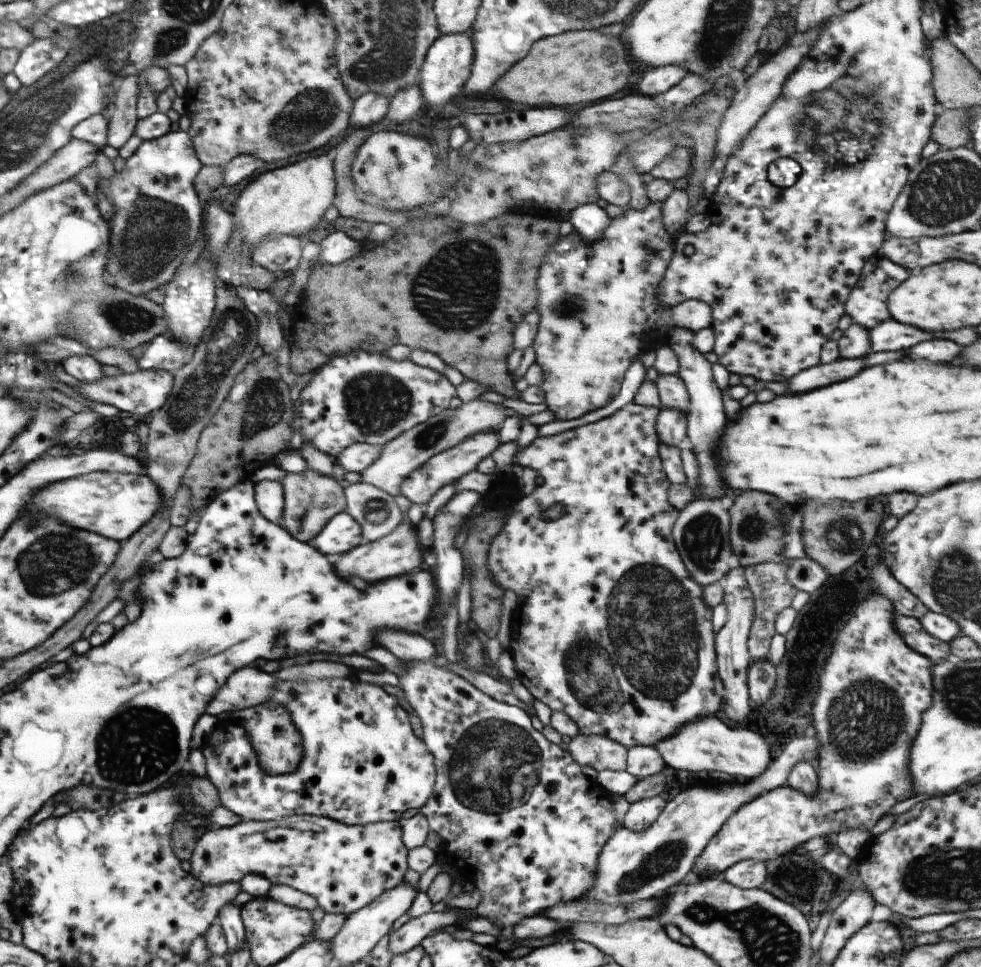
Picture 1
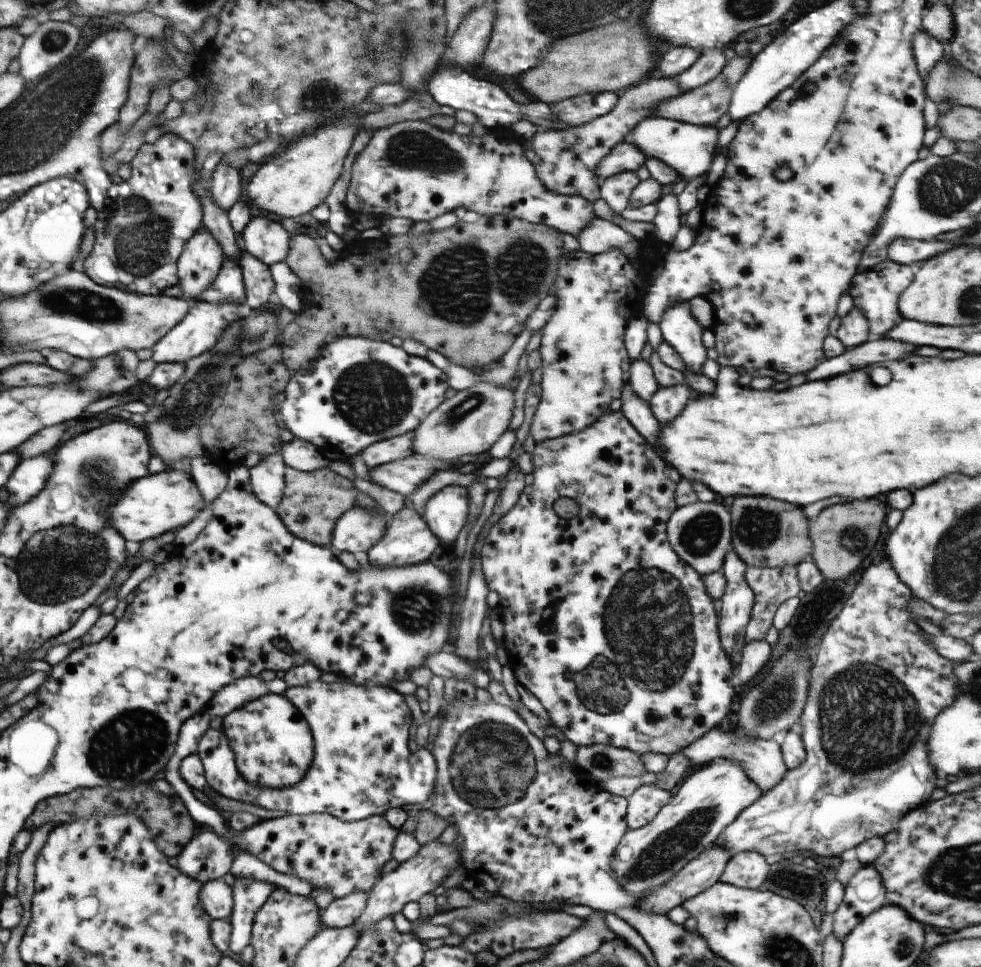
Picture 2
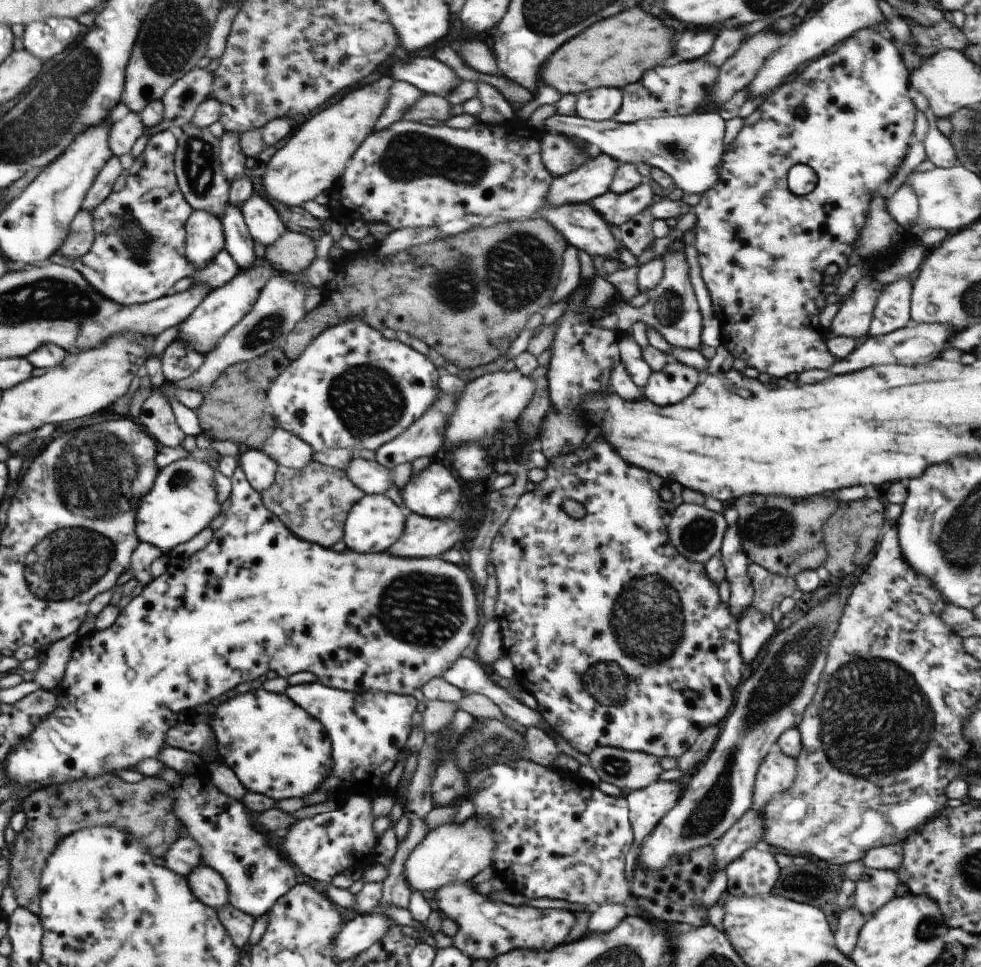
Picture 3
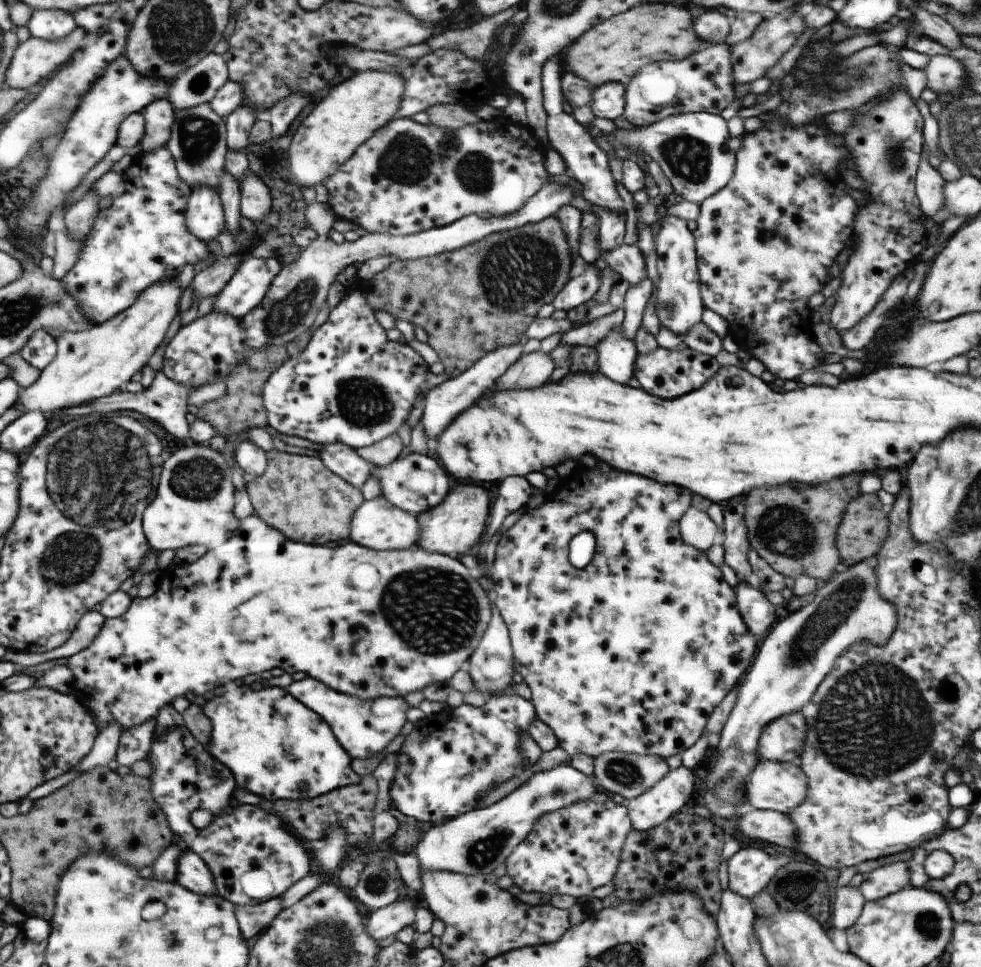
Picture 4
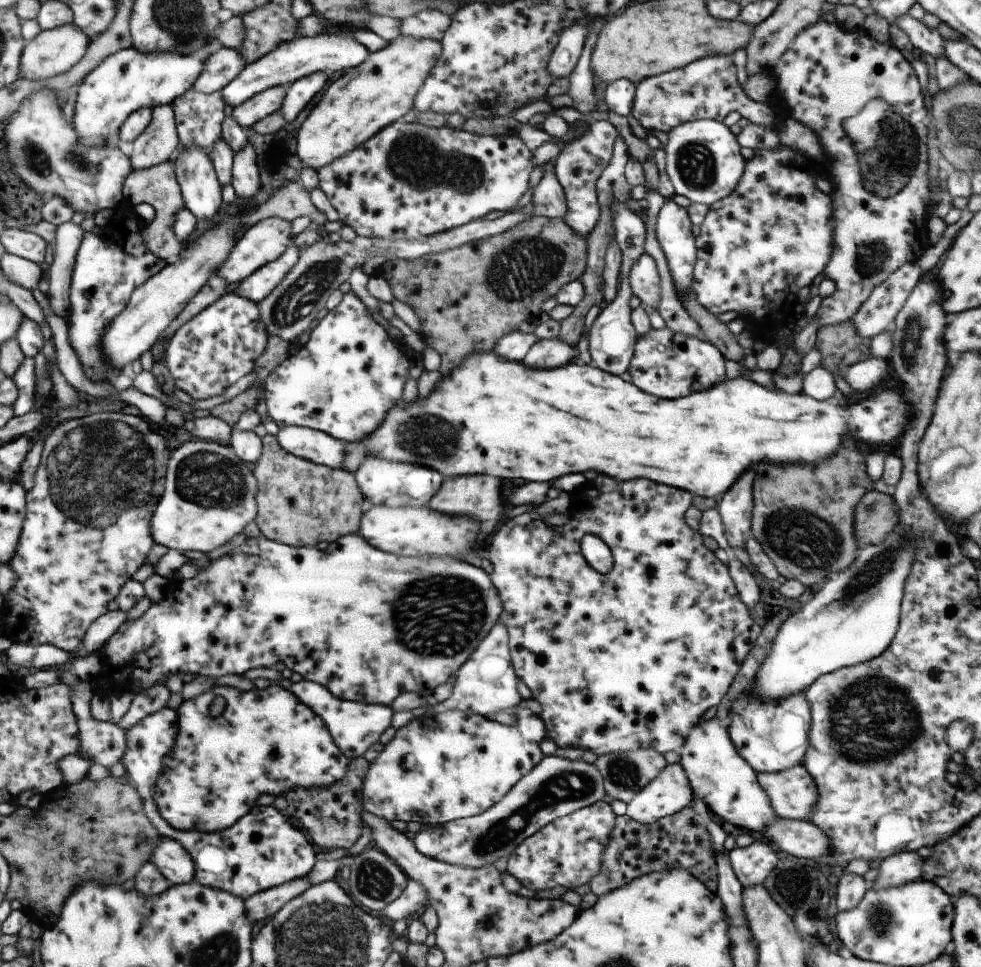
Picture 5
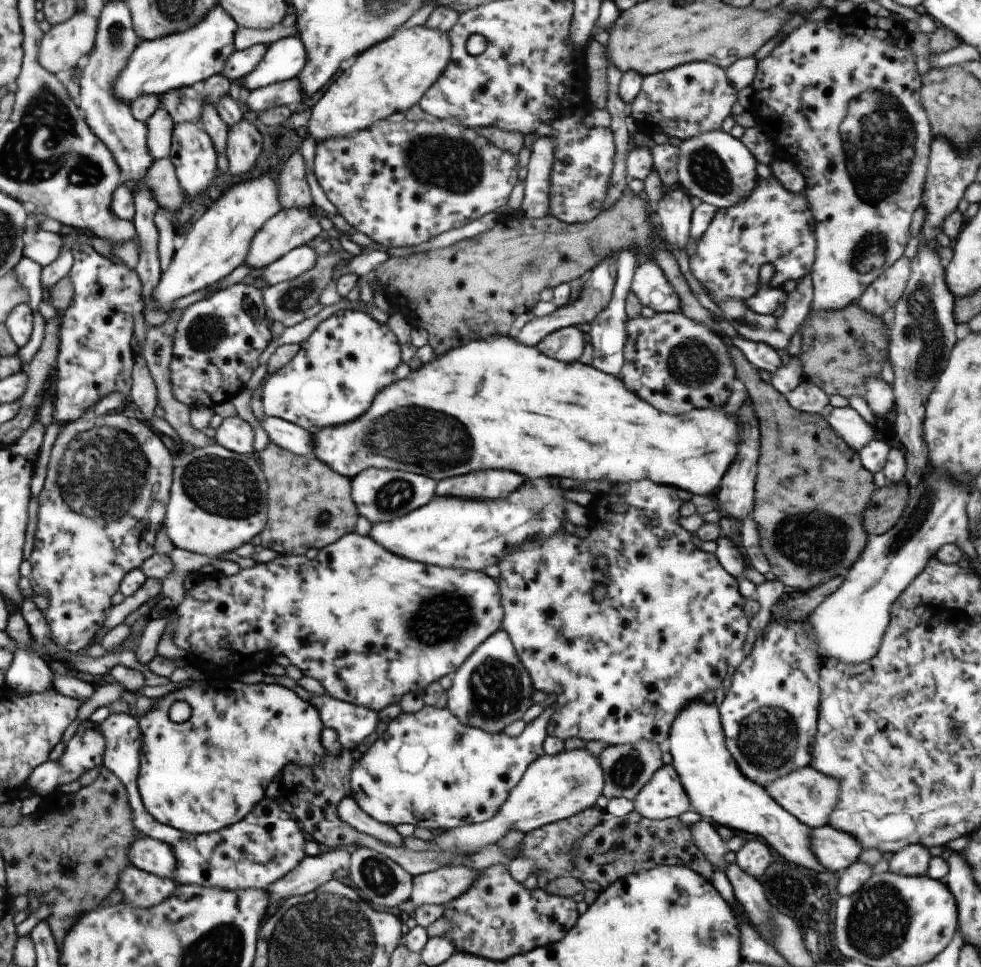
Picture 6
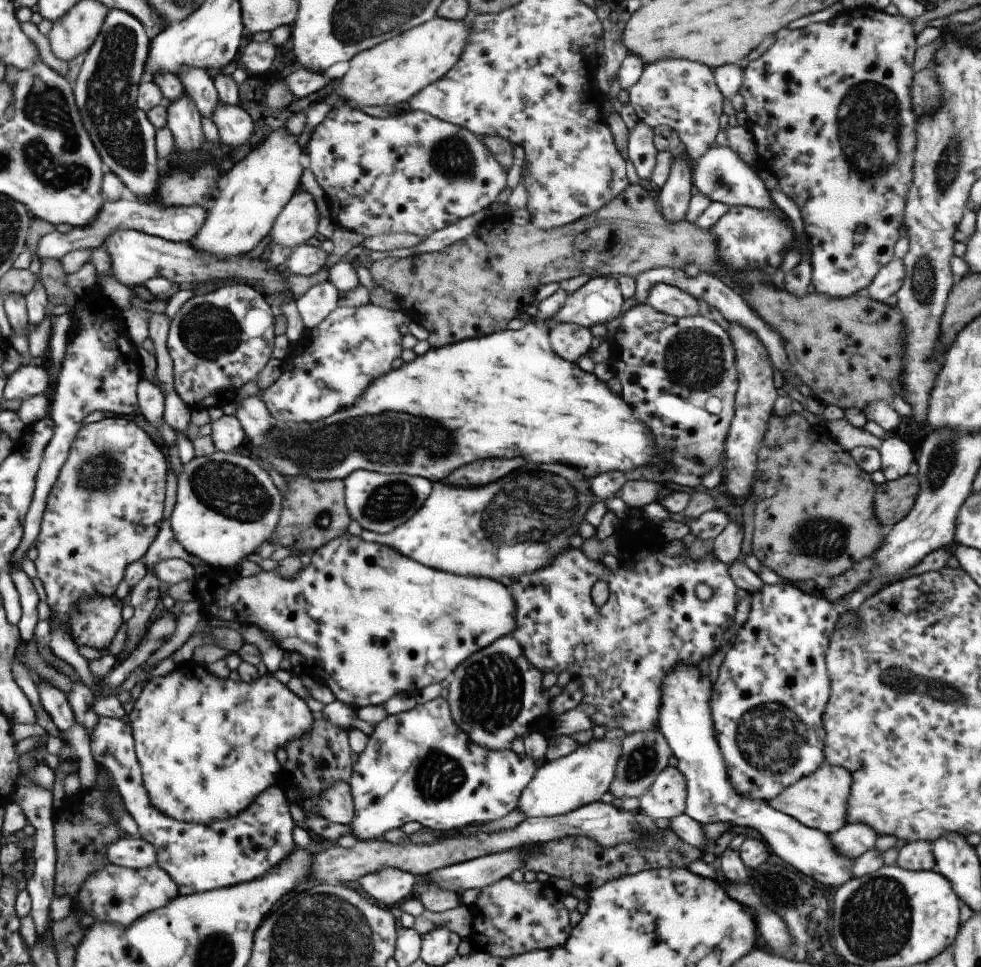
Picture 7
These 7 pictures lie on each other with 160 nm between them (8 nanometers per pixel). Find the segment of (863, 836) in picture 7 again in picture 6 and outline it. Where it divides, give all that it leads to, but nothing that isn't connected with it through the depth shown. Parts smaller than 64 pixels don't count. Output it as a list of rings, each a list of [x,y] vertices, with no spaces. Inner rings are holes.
[[[828,824],[811,829],[810,845],[816,859],[831,872],[840,872],[857,861],[862,846],[849,833]]]

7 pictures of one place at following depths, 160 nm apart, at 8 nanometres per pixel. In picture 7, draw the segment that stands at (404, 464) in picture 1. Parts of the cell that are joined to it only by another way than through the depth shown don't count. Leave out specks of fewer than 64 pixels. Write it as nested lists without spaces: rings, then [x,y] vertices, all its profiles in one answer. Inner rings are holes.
[[[558,322],[548,330],[551,350],[563,360],[577,363],[591,346],[591,333],[588,328],[575,323]]]

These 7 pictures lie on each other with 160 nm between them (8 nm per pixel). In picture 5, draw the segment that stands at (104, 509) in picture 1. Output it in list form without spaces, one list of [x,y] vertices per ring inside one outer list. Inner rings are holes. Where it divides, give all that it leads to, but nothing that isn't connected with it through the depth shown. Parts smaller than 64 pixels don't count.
[[[193,440],[181,444],[169,453],[164,476],[163,492],[154,508],[149,530],[152,539],[168,549],[187,552],[211,552],[213,548],[229,542],[239,534],[245,524],[254,520],[256,509],[256,480],[249,463],[243,462],[227,444],[213,441]]]

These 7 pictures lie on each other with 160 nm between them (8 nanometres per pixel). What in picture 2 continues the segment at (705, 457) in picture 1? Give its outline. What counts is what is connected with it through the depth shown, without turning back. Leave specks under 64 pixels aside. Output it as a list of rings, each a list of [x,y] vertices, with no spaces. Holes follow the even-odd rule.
[[[687,301],[673,303],[661,313],[657,322],[662,340],[671,345],[681,360],[696,373],[705,362],[705,350],[701,342],[702,326],[690,313]]]

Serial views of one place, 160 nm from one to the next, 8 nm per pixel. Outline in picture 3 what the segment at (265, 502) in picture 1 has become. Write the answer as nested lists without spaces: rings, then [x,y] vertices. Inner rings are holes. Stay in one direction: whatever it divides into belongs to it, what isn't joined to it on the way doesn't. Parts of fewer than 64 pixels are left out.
[[[260,450],[241,451],[236,460],[251,488],[259,494],[273,482],[277,464]]]

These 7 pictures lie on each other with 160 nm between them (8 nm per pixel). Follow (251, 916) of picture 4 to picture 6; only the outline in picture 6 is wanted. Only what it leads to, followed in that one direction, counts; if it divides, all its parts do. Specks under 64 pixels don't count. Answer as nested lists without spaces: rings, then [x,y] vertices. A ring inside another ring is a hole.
[[[339,846],[334,849],[323,848],[315,856],[305,855],[287,874],[266,888],[269,905],[273,908],[279,901],[311,892],[331,879],[346,882],[350,865],[349,851]]]

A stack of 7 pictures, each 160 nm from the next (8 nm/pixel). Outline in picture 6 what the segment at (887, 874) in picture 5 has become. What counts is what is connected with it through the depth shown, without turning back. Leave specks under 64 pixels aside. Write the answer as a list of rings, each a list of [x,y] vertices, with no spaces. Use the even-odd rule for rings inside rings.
[[[910,844],[893,853],[888,860],[888,870],[905,876],[923,876],[930,857],[927,847]]]

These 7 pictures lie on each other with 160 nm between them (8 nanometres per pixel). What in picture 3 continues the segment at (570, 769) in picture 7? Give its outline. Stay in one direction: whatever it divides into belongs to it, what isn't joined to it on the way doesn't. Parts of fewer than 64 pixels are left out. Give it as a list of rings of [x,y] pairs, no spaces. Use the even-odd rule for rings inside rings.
[[[475,814],[466,818],[461,823],[442,824],[429,830],[425,838],[416,845],[416,847],[408,855],[404,864],[404,875],[408,885],[412,888],[412,892],[431,892],[449,883],[469,882],[475,874],[481,872],[483,868],[487,868],[492,864],[491,853],[496,847],[494,843],[494,832],[492,826],[483,819],[478,821]]]

